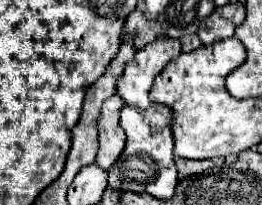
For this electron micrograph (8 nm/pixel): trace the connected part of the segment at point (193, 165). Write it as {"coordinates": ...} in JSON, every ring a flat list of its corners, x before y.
{"coordinates":[[177,157,175,163,177,163,179,179,185,179,185,177,189,177,189,175,197,175,197,173,209,171,213,165,223,163,223,161,217,161,217,159,213,159,213,161,189,161,189,159,181,159,181,157]]}

